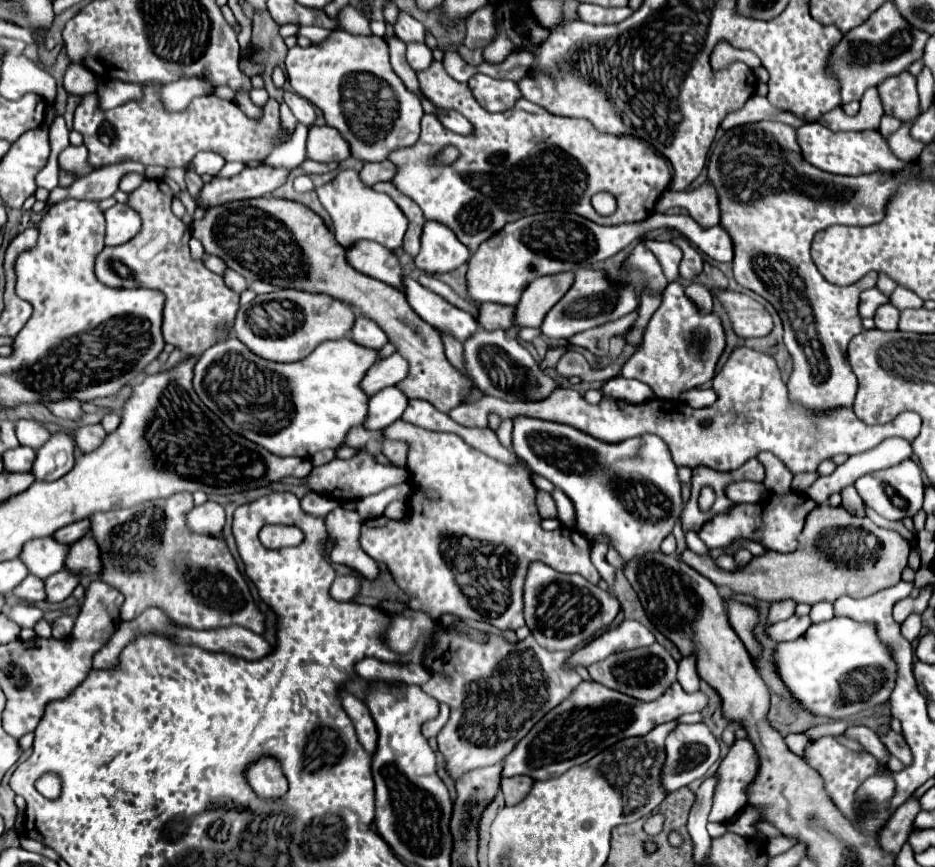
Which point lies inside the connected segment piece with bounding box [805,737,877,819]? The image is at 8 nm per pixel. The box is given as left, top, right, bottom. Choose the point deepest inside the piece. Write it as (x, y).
(843, 771)

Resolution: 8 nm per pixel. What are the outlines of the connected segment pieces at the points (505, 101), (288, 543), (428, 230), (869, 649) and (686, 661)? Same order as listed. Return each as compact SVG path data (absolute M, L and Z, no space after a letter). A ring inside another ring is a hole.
M475 75L469 81L469 89L475 93L475 99L487 111L507 111L521 99L521 91L517 83L497 81L487 75Z
M267 525L267 527L261 529L259 539L263 541L263 545L267 545L271 549L279 549L279 547L297 547L297 545L301 545L305 535L297 527Z
M427 221L421 235L421 251L415 257L419 269L439 275L457 269L469 259L469 249L455 237L447 225Z
M833 617L825 623L811 625L807 633L795 641L779 643L777 647L777 667L779 675L789 687L789 691L813 713L827 715L833 719L843 719L857 715L861 711L873 709L885 703L895 687L897 663L893 661L891 651L879 639L873 623L857 623L847 617Z
M689 655L689 657L683 657L679 661L679 673L677 673L677 681L683 685L683 689L687 689L689 693L699 689L701 685L701 679L699 679L699 673L697 673L697 665L695 665L695 657Z

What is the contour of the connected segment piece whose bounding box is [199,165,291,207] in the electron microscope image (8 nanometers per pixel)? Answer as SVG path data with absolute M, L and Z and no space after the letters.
M261 165L255 169L245 167L239 175L229 179L213 177L213 181L201 189L199 203L203 207L215 207L229 201L265 197L265 195L271 195L277 187L281 187L287 181L289 173L291 169L287 167Z

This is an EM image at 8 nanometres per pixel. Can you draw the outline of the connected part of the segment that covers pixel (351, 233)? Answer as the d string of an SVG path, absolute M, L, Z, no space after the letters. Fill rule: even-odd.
M353 169L341 171L331 183L323 185L317 191L317 195L333 219L335 239L343 249L349 249L357 241L363 241L363 239L375 241L375 243L387 247L389 251L395 251L403 245L403 235L405 235L407 223L409 223L407 217L403 215L403 211L395 205L395 201L391 197L387 197L385 193L377 193L369 185L365 185L359 179L357 171L353 171Z

